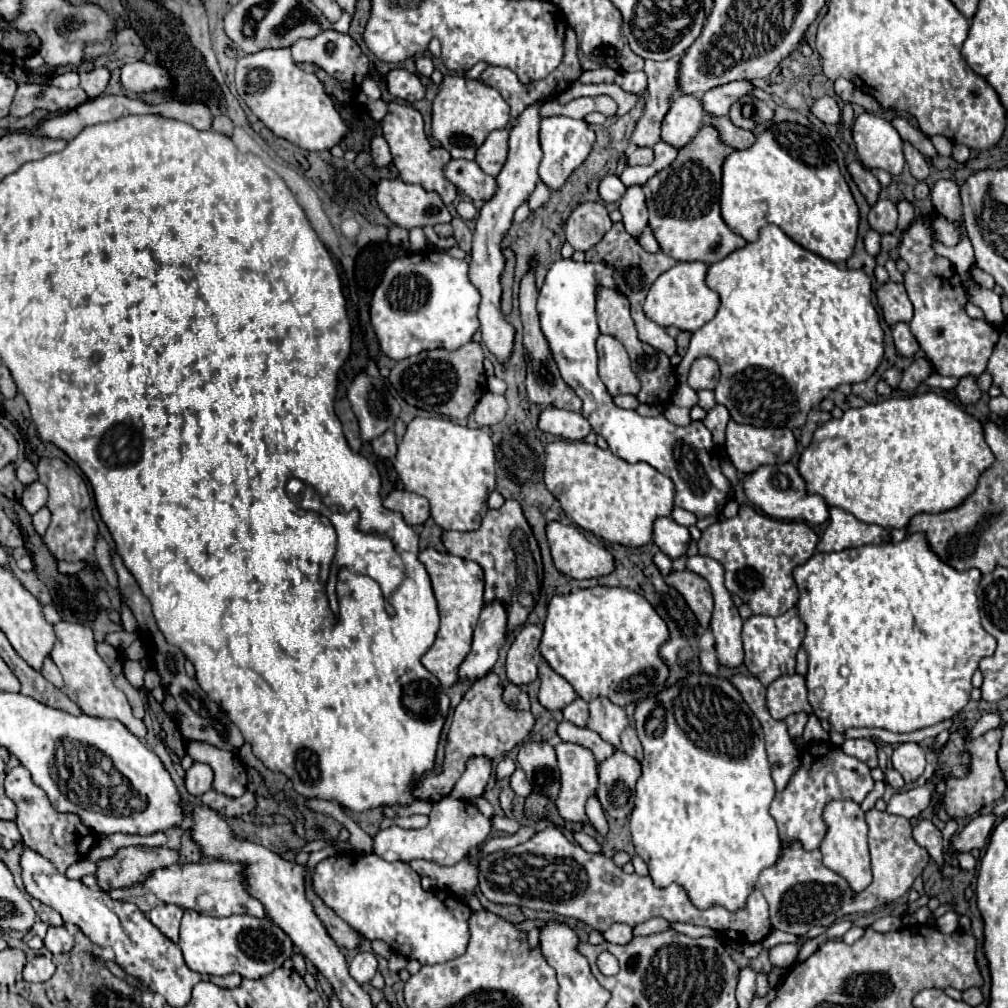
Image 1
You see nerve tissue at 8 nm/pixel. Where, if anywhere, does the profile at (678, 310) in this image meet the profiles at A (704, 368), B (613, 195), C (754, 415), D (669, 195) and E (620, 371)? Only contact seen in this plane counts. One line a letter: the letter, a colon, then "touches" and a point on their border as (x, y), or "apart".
A: apart
B: apart
C: touches (719, 300)
D: touches (694, 260)
E: apart

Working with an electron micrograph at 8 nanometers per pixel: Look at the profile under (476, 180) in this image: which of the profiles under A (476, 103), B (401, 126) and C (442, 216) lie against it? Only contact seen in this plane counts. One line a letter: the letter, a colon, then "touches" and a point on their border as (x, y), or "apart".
A: touches (463, 158)
B: touches (447, 179)
C: apart

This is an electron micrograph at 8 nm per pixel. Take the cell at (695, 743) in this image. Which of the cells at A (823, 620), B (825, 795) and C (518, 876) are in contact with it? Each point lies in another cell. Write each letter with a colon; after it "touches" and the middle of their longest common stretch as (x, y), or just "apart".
A: apart
B: touches (775, 820)
C: touches (691, 900)

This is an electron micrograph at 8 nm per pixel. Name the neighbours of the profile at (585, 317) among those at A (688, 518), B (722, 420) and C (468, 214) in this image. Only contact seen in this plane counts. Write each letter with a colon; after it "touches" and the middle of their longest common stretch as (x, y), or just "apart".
A: touches (687, 510)
B: touches (710, 433)
C: apart

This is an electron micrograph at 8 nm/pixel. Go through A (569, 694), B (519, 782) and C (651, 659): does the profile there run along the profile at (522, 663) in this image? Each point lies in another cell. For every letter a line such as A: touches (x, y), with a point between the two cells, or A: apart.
A: touches (537, 668)
B: apart
C: touches (538, 646)

